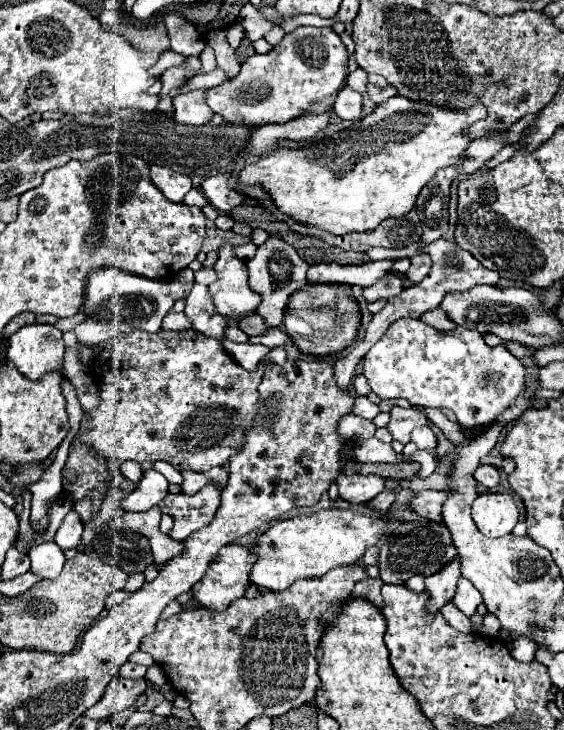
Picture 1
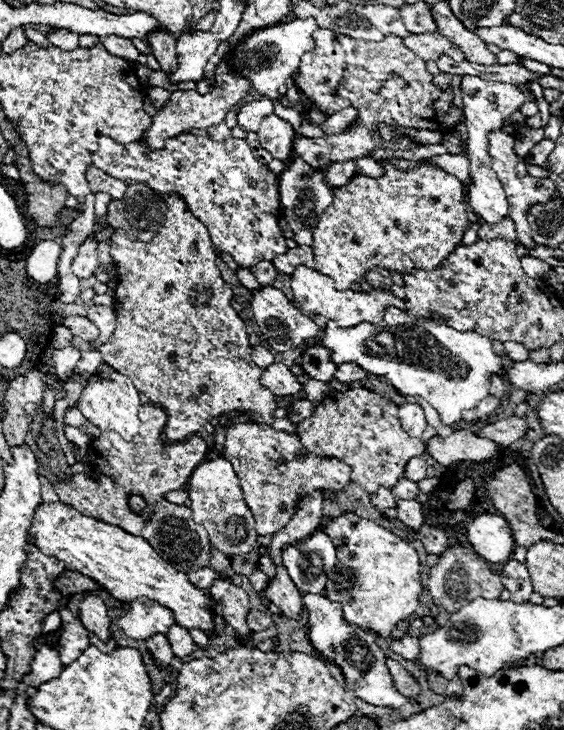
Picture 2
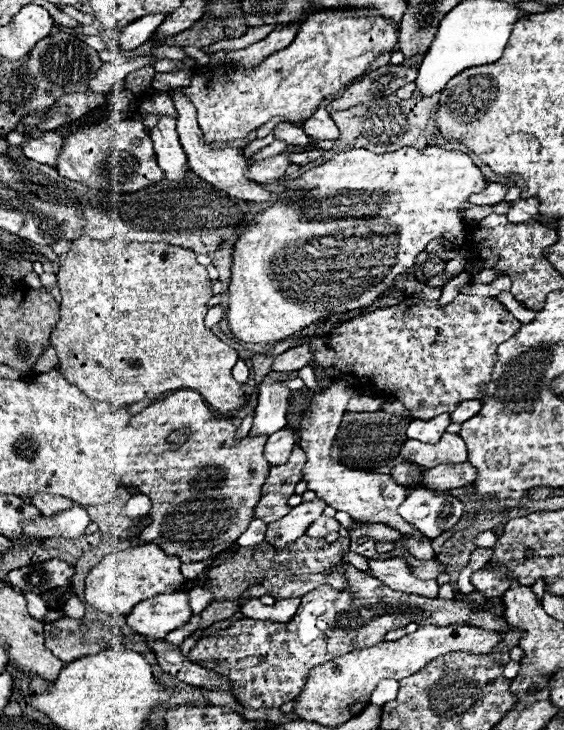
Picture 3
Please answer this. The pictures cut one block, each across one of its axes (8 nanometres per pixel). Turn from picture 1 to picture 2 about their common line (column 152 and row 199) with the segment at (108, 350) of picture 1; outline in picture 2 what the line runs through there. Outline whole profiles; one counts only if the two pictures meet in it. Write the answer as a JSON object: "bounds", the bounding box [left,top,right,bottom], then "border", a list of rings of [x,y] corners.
{"bounds":[314,162,468,290],"border":[[[384,162],[384,176],[370,178],[370,176],[354,176],[346,186],[334,188],[332,192],[334,202],[320,214],[318,226],[314,228],[314,252],[316,252],[316,266],[314,270],[332,276],[336,288],[344,290],[350,288],[352,282],[358,282],[366,270],[374,266],[392,268],[400,274],[412,272],[412,268],[430,270],[436,268],[448,252],[452,252],[464,232],[468,230],[466,220],[466,206],[462,202],[462,186],[460,180],[442,168],[422,164],[414,170],[398,170],[394,164]]]}

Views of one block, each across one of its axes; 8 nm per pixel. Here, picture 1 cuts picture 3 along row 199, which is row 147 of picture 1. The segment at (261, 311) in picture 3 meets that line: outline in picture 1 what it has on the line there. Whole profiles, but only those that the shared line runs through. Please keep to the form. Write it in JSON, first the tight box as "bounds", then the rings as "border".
{"bounds":[240,96,486,234],"border":[[[394,96],[388,102],[378,104],[376,110],[362,118],[354,128],[342,130],[302,148],[278,148],[260,158],[256,164],[248,164],[240,172],[240,182],[262,184],[272,196],[274,204],[298,222],[320,226],[332,234],[366,232],[390,216],[408,214],[420,190],[436,176],[440,168],[460,164],[466,158],[466,148],[470,144],[470,138],[464,134],[466,128],[486,116],[486,106],[480,102],[458,110]]]}

